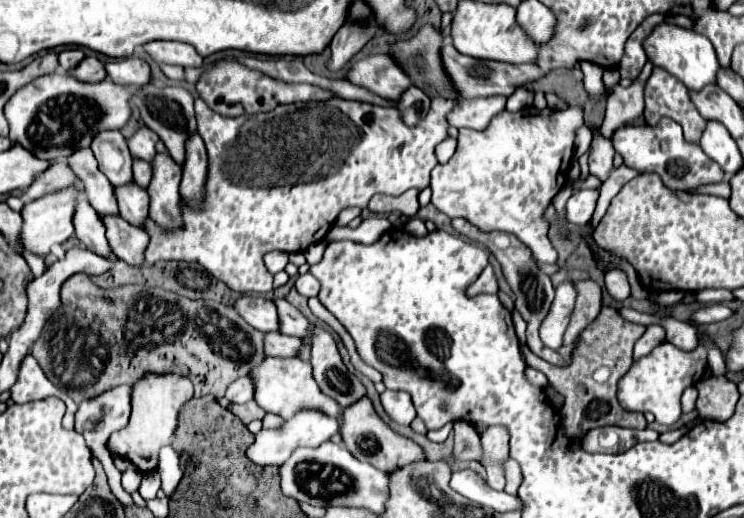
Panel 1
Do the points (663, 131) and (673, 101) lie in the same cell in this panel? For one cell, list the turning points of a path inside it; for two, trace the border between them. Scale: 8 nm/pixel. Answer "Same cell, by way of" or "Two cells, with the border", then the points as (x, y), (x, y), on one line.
Two cells, with the border (642, 122), (655, 126), (662, 118), (671, 118), (682, 127), (685, 139), (688, 142), (699, 144)

